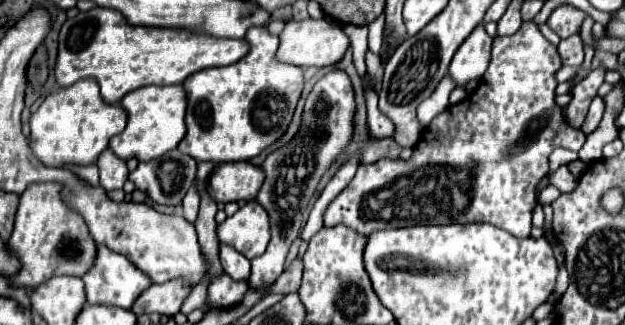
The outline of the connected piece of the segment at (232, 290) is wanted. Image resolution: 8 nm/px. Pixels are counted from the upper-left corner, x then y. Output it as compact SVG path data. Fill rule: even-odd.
M229 275L215 277L209 285L209 305L211 307L231 307L241 301L243 293L247 291L247 283L237 283L229 279Z

